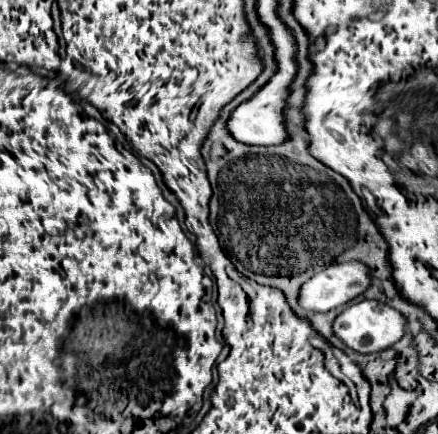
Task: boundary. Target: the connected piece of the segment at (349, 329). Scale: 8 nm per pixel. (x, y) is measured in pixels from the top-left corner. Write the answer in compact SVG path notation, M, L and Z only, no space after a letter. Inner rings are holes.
M361 301L335 317L333 333L357 353L377 353L395 345L405 335L405 317L379 301Z

